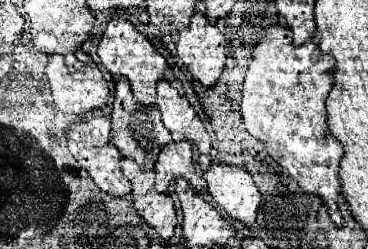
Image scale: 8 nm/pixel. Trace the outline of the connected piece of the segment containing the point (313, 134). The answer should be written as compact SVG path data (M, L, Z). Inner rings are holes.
M271 26L253 48L253 58L247 66L241 90L241 116L247 132L265 142L271 158L279 162L305 192L319 194L329 208L331 220L343 226L343 216L337 206L343 148L329 132L325 110L327 94L333 88L333 68L333 56L323 54L313 40L295 46L287 26Z

